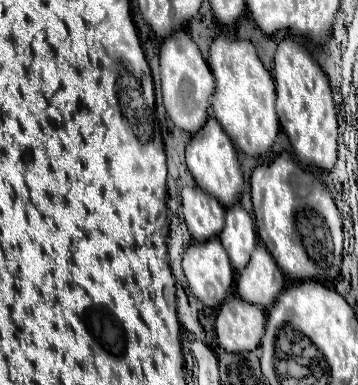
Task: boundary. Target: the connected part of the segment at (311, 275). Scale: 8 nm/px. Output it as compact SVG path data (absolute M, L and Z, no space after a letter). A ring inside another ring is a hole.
M288 152L268 166L256 166L250 186L258 234L278 268L292 280L332 282L342 264L342 220L328 188L304 172Z

